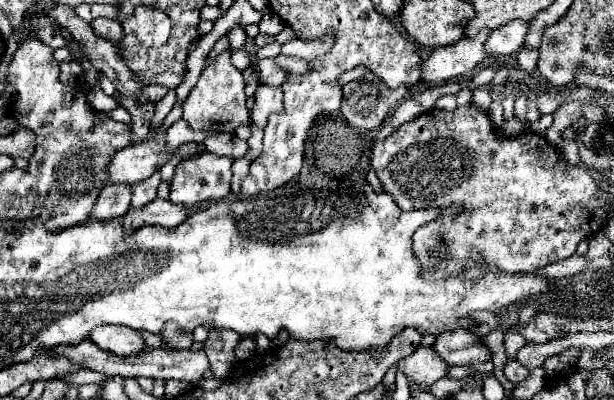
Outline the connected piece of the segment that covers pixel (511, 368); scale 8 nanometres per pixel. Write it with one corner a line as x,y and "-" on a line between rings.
511,358
505,360
505,364
503,364
503,374
505,374
505,378
507,378
509,382
513,382
513,384
519,384
521,380
525,380
525,378
529,376
527,368
525,368
523,364
519,364
517,360
511,360

